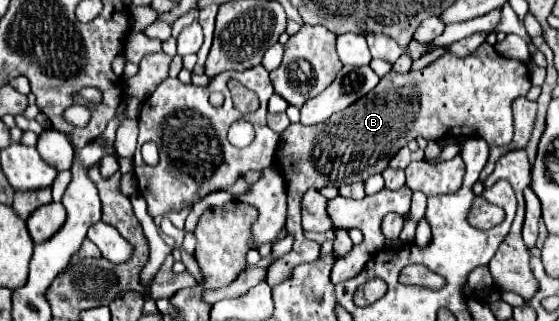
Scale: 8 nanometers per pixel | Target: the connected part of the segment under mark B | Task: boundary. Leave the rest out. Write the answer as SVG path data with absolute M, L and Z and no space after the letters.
M484 43L466 57L446 53L422 71L410 71L404 75L392 71L382 77L368 95L360 97L360 101L332 115L324 123L314 127L290 123L280 135L276 163L286 181L286 229L294 235L294 247L268 269L268 285L274 287L282 283L290 275L290 269L300 263L316 261L320 255L320 243L306 239L300 225L300 197L308 189L322 189L326 185L342 187L366 181L370 175L382 173L396 151L416 137L440 139L446 135L480 135L490 147L508 145L514 135L512 101L524 97L528 89L528 67L520 61L498 55L492 45Z

